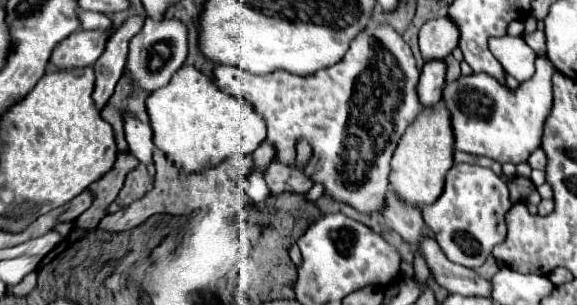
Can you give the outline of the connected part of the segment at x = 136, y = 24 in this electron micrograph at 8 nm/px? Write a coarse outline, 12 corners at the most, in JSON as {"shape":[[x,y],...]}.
{"shape":[[131,16],[113,32],[103,56],[93,64],[93,100],[111,98],[127,62],[129,40],[143,18]]}

